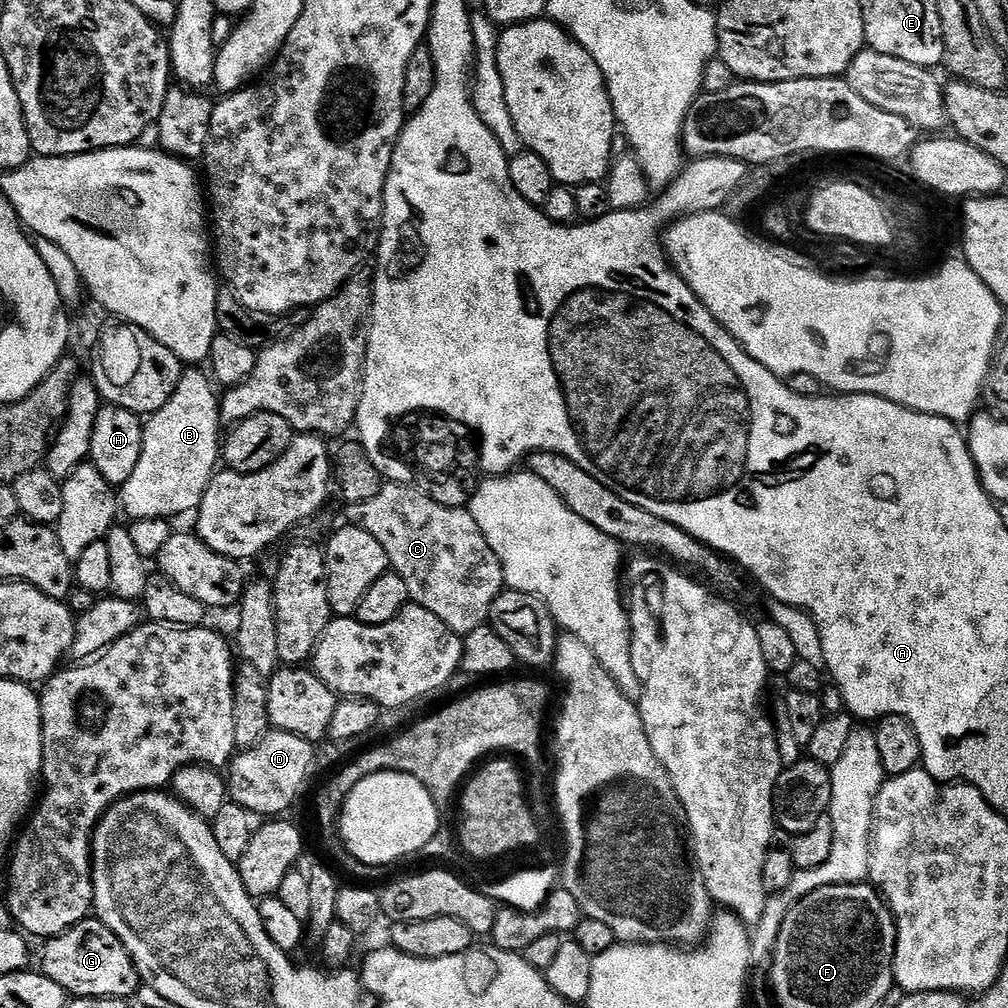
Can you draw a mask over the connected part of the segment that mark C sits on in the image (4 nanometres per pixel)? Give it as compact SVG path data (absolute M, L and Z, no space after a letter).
M381 483L378 494L374 494L374 498L370 498L361 504L351 505L347 509L347 519L351 523L360 525L362 530L366 530L366 534L371 534L382 545L382 550L386 550L386 558L388 559L391 571L396 572L398 578L402 578L402 582L406 582L406 590L408 591L408 598L411 603L430 610L430 614L442 618L442 622L446 622L446 626L450 626L450 630L454 630L462 638L466 637L470 634L470 630L478 630L487 625L490 606L494 606L494 598L498 598L498 594L505 591L506 585L504 583L504 567L502 566L502 562L498 558L498 554L494 554L494 550L490 550L490 542L486 542L486 534L482 534L482 530L478 530L478 522L473 518L471 511L467 507L451 508L450 506L442 506L442 502L434 502L434 498L430 498L428 493L419 487L413 486L411 488L410 485L404 483Z

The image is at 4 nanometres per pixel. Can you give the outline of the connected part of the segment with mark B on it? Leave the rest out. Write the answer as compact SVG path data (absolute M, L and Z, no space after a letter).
M196 366L185 367L170 402L151 413L144 424L142 458L138 458L134 474L118 488L123 515L125 512L132 520L168 520L195 513L222 460L220 428L220 396L209 373Z

